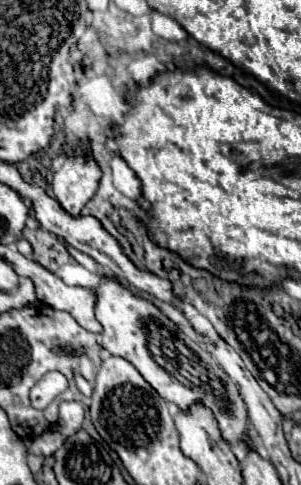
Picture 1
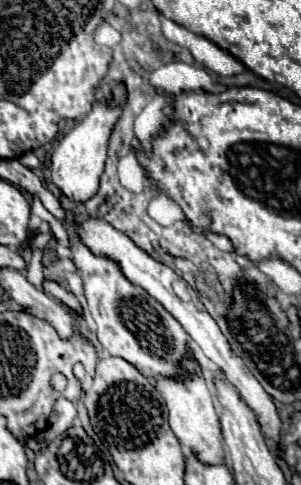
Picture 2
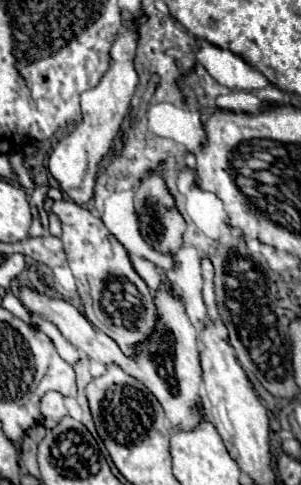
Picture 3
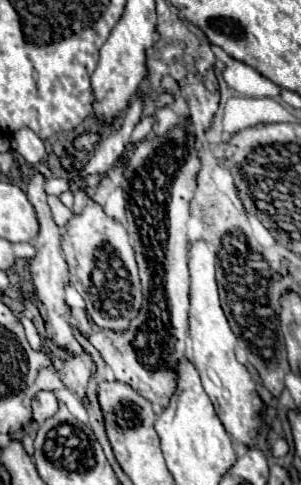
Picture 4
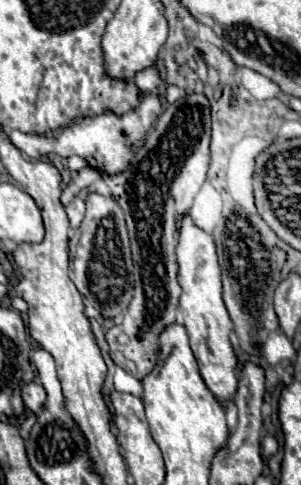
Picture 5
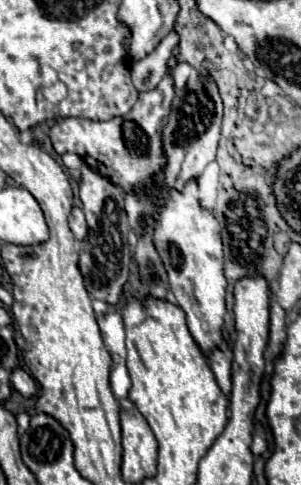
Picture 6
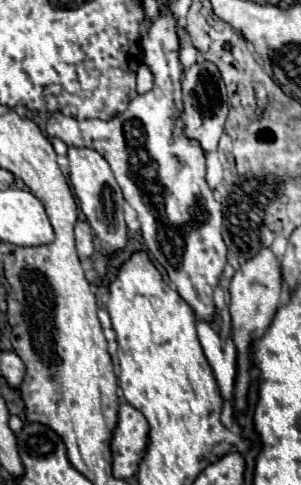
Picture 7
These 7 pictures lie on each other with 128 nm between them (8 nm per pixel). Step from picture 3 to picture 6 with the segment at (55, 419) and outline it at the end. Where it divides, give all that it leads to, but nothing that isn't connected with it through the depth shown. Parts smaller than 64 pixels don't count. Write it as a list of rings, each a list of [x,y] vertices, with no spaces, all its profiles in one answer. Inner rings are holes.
[[[18,368],[16,372],[12,372],[12,384],[24,398],[34,398],[38,392],[34,378],[24,368]]]

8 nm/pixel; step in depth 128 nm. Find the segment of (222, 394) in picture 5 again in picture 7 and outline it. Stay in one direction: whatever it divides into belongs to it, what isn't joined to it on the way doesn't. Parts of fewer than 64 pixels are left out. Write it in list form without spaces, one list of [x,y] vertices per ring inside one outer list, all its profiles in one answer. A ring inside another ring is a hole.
[[[164,10],[164,14],[150,26],[148,34],[142,36],[142,54],[144,62],[150,66],[154,74],[154,88],[142,96],[136,96],[128,110],[120,116],[104,122],[104,120],[76,120],[70,116],[64,116],[60,112],[52,114],[46,132],[52,138],[60,138],[66,146],[76,148],[94,148],[112,168],[116,182],[126,198],[126,202],[138,212],[138,220],[142,224],[142,236],[146,240],[148,250],[154,254],[154,258],[164,266],[168,278],[176,284],[176,292],[186,300],[186,304],[192,308],[192,312],[204,320],[212,322],[216,314],[214,306],[214,288],[220,282],[220,274],[226,264],[226,244],[222,240],[222,208],[214,200],[212,190],[208,188],[204,174],[206,174],[206,156],[198,144],[192,140],[186,140],[183,133],[183,124],[180,119],[180,104],[182,104],[182,92],[180,92],[180,80],[182,80],[182,64],[178,60],[178,34],[176,34],[176,22],[172,20],[170,12]]]

